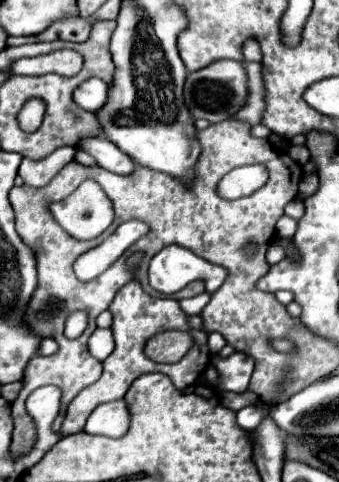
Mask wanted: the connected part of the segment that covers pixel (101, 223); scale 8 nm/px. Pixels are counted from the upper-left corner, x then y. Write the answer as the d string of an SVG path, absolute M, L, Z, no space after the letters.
M94 180L84 181L70 197L50 203L50 211L76 239L96 239L112 223L112 201Z

